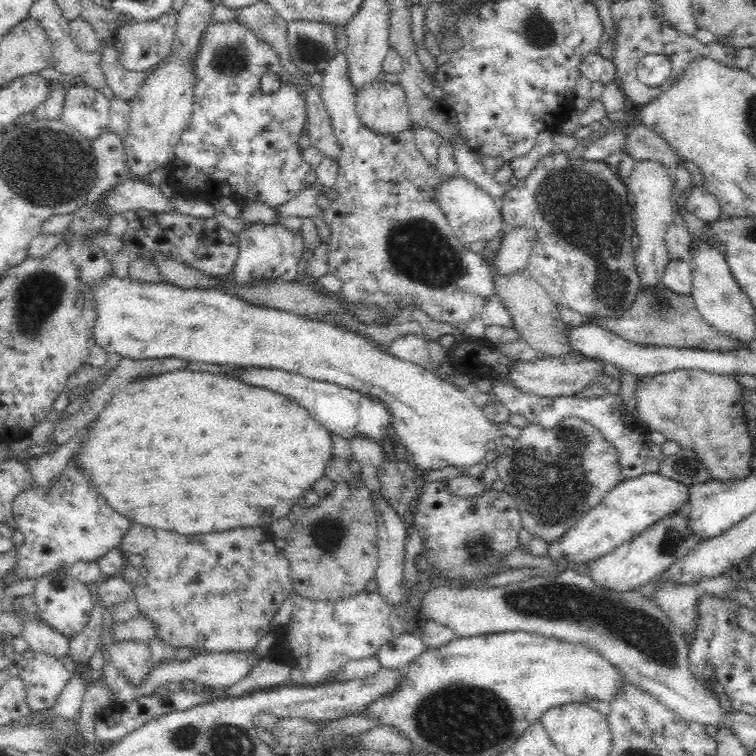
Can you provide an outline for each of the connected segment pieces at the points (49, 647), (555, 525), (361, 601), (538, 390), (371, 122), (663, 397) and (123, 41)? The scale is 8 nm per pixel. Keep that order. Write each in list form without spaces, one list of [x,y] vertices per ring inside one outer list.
[[[23,619],[23,631],[21,636],[29,644],[29,648],[36,652],[43,652],[51,657],[61,659],[68,657],[69,637],[54,630],[44,621],[36,619]]]
[[[566,417],[550,429],[544,429],[537,423],[529,423],[522,428],[521,436],[516,439],[514,446],[507,448],[503,455],[498,454],[494,462],[499,479],[506,486],[505,491],[514,498],[520,511],[522,526],[534,537],[552,542],[560,538],[568,528],[572,528],[584,516],[584,512],[600,504],[608,491],[620,482],[616,454],[616,448],[596,428],[581,418]]]
[[[366,590],[355,593],[354,596],[342,597],[337,600],[312,600],[296,594],[290,616],[290,638],[292,646],[292,667],[286,685],[318,685],[330,680],[331,675],[351,660],[362,660],[376,655],[379,648],[391,642],[395,636],[403,635],[406,628],[414,622],[419,629],[422,618],[418,609],[408,608],[406,604],[390,604],[378,590]]]
[[[566,356],[566,358],[540,358],[529,362],[518,362],[512,366],[512,369],[509,369],[508,373],[502,374],[500,377],[504,377],[506,381],[510,381],[520,392],[554,398],[557,396],[579,395],[586,388],[586,385],[590,384],[592,380],[596,380],[602,373],[602,366],[589,357]]]
[[[374,79],[356,92],[355,110],[364,126],[382,135],[410,129],[406,94],[398,82]]]
[[[678,370],[676,372],[662,373],[655,376],[638,377],[636,384],[636,411],[642,420],[644,426],[649,431],[660,432],[667,440],[674,440],[682,446],[684,449],[694,449],[702,462],[707,466],[710,473],[711,480],[742,480],[746,478],[753,470],[750,468],[750,460],[752,460],[752,440],[750,439],[748,428],[746,427],[744,417],[744,407],[742,404],[742,393],[744,386],[737,381],[736,377],[713,375],[708,372],[702,372],[700,370]]]
[[[171,11],[167,15],[156,16],[152,20],[136,20],[131,18],[120,24],[116,30],[113,46],[117,50],[120,64],[126,70],[143,73],[154,70],[166,56],[170,54],[177,24],[176,14]]]

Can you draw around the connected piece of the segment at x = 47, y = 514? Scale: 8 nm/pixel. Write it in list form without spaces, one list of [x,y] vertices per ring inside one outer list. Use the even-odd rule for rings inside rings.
[[[69,460],[59,481],[49,487],[30,487],[12,503],[17,530],[24,534],[24,544],[15,546],[18,566],[14,576],[3,580],[4,586],[25,578],[39,579],[50,572],[72,567],[80,561],[96,561],[118,547],[132,522],[118,512],[108,510],[98,491],[84,479],[84,473]]]

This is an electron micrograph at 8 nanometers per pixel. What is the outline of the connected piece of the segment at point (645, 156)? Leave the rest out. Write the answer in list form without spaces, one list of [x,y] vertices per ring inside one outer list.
[[[642,124],[631,127],[623,152],[630,154],[635,161],[652,160],[662,163],[668,169],[675,169],[684,163],[679,157],[680,152],[670,146],[657,132]]]

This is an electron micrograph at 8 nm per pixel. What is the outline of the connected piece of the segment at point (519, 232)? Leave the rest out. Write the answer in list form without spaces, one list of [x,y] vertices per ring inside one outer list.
[[[518,227],[503,234],[496,257],[490,261],[493,272],[507,277],[524,271],[535,242],[536,231],[526,227]]]

